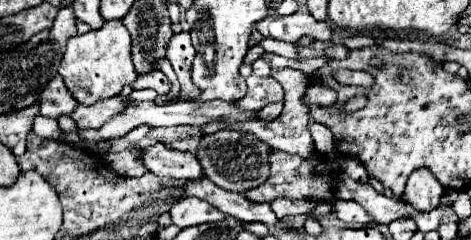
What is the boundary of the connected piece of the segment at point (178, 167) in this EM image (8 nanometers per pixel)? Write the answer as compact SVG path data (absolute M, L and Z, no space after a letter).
M155 144L141 150L145 168L163 178L199 178L203 174L199 160L189 152L171 150L165 144Z

